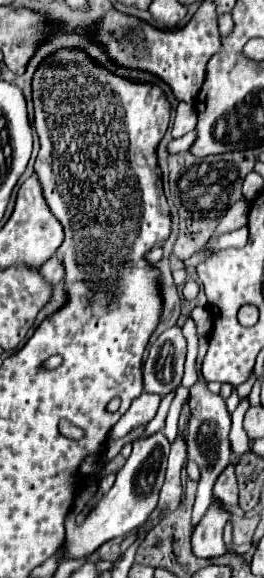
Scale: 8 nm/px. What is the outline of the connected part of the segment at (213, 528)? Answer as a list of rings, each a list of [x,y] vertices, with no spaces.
[[[215,498],[201,522],[195,526],[193,532],[193,552],[203,558],[213,558],[225,552],[225,542],[223,542],[223,528],[231,514],[223,508],[223,504]]]

